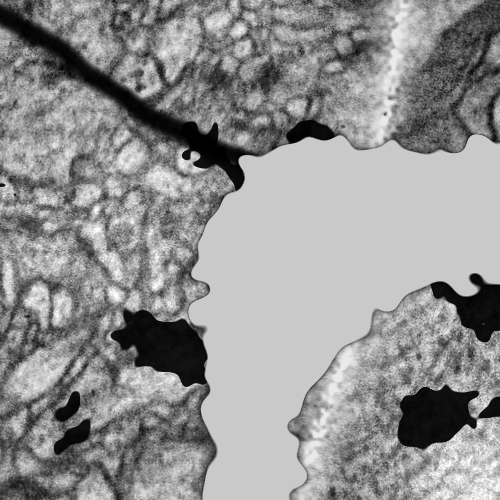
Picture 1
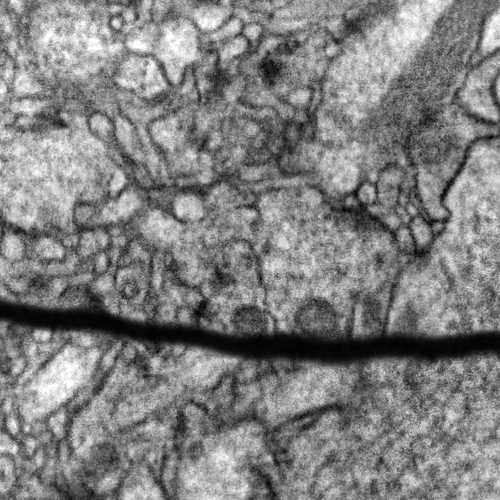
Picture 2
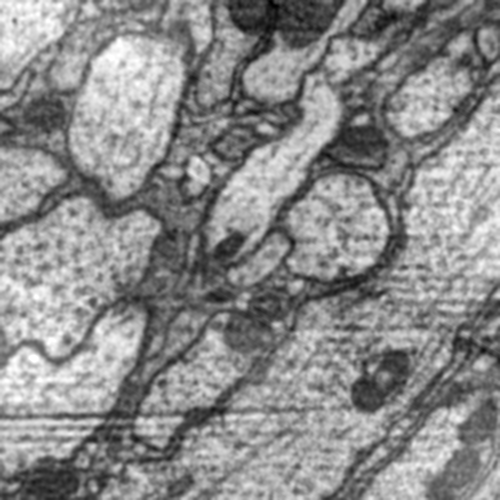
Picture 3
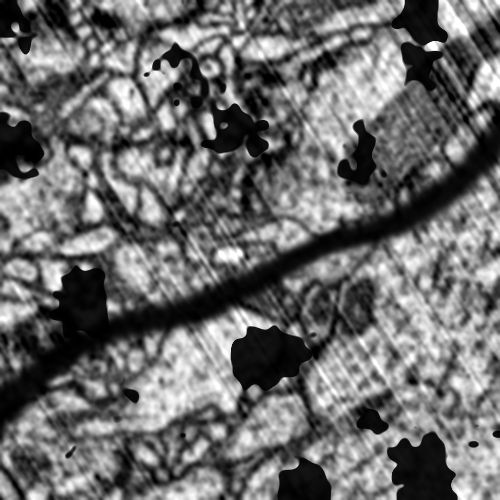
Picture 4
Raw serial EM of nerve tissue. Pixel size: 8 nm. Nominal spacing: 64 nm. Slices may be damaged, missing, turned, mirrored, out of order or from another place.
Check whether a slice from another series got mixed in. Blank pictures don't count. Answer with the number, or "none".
3

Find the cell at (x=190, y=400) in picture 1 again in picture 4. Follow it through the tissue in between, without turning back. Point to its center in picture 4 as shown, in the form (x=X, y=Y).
(x=173, y=440)

